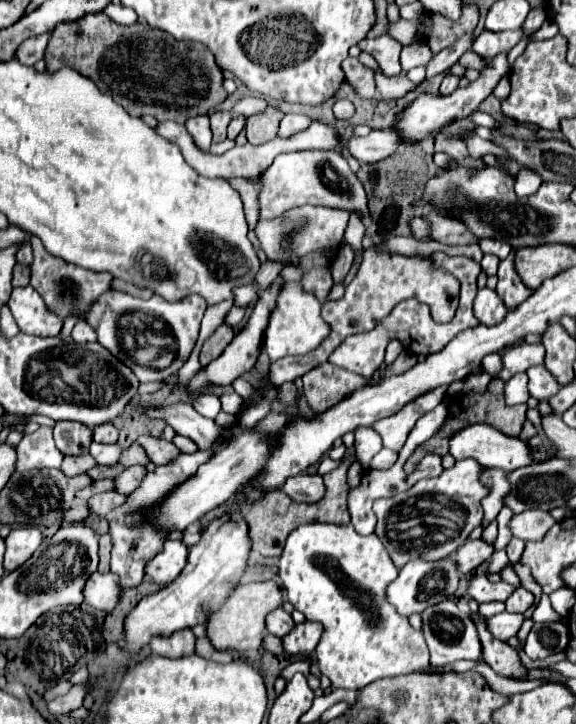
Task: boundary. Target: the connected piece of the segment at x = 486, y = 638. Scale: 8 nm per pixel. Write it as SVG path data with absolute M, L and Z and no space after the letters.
M474 614L474 622L478 626L478 638L482 644L482 660L498 674L510 680L526 680L528 670L524 668L518 652L514 648L510 648L506 642L494 640L494 636L490 636L490 632L486 632L486 628L482 628L482 618L478 618L478 614Z

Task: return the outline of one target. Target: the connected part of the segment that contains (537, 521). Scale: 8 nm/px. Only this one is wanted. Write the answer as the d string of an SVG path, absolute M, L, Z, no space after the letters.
M522 512L512 516L510 520L510 532L514 538L522 540L542 540L546 532L556 524L556 520L550 516L550 512Z

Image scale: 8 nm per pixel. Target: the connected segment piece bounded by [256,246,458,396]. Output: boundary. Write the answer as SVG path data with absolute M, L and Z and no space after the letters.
M378 246L364 250L360 270L354 276L354 280L346 286L344 296L336 302L326 302L322 306L322 318L330 324L328 338L306 356L290 356L286 360L272 362L268 374L256 388L256 396L264 396L264 388L280 388L286 382L294 382L298 376L310 372L310 368L314 368L316 364L326 362L330 352L334 352L334 348L338 348L338 344L342 344L344 338L374 330L374 326L396 308L396 304L410 298L428 304L436 322L450 322L458 306L458 280L450 272L434 266L434 260L430 256L410 256L408 260L404 256L390 256Z

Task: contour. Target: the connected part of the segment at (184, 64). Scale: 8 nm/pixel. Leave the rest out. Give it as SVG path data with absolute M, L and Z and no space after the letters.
M104 12L86 14L80 20L74 22L62 22L58 24L52 34L50 42L46 46L46 70L54 72L62 66L70 66L82 76L90 78L100 92L114 98L116 104L120 104L130 116L154 116L158 122L164 120L176 120L178 124L184 124L192 116L208 114L212 108L222 104L226 100L224 90L224 76L220 66L214 60L214 54L200 42L178 42L164 30L150 28L148 24L132 24L122 26L110 20Z

